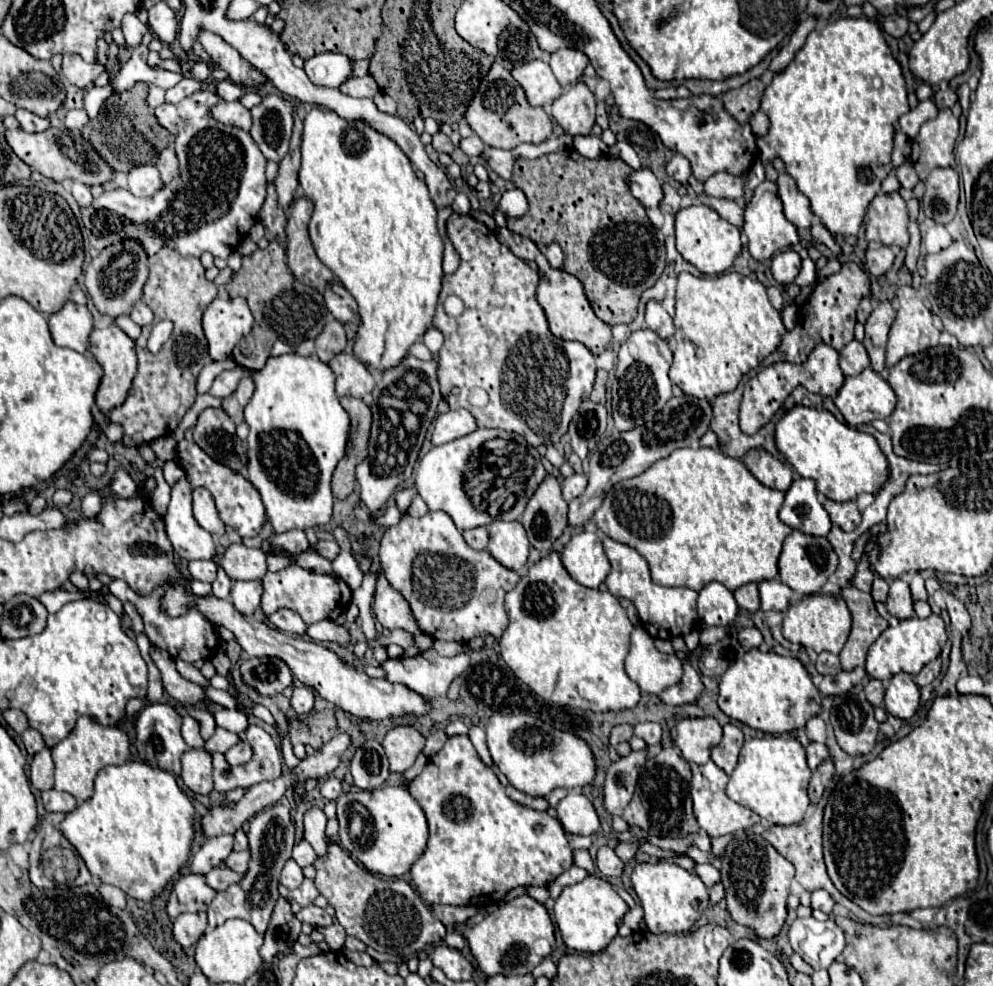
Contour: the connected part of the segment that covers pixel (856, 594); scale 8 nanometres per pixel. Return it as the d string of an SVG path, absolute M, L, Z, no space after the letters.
M849 586L843 588L837 596L841 596L847 602L853 616L853 628L847 638L847 644L839 652L839 660L845 670L853 670L857 666L865 666L865 656L869 646L879 638L879 634L889 624L885 618L877 614L871 594Z

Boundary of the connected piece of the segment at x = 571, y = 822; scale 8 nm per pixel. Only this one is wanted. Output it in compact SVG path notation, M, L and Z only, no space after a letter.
M567 794L557 806L557 820L569 834L591 836L599 830L597 812L583 794Z

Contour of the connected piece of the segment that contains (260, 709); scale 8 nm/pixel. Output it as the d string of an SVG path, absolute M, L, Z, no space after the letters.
M254 704L246 708L247 712L253 714L258 719L265 721L271 726L275 727L275 721L270 711L260 704Z

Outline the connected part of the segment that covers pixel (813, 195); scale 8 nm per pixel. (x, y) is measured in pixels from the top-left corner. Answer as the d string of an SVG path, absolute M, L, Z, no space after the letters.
M841 18L837 22L829 22L827 26L823 28L815 28L803 48L797 52L795 60L785 68L785 72L781 74L775 74L773 82L767 86L765 94L763 94L763 102L761 102L761 110L769 116L771 120L771 128L769 128L769 134L763 136L759 140L759 152L761 152L761 158L763 160L773 160L775 156L781 156L781 160L785 162L785 170L795 178L797 186L799 186L799 192L805 194L811 202L811 210L815 216L821 218L821 222L825 224L825 228L831 232L831 234L837 234L837 236L855 236L863 224L863 218L865 218L865 210L869 206L869 202L873 200L873 196L881 190L881 182L885 180L885 176L891 172L891 150L893 150L893 136L895 136L895 122L899 120L901 114L909 112L908 104L908 91L907 86L902 74L901 66L899 62L893 58L891 50L885 40L883 40L883 34L879 30L879 26L875 24L875 20L869 20L869 18Z

